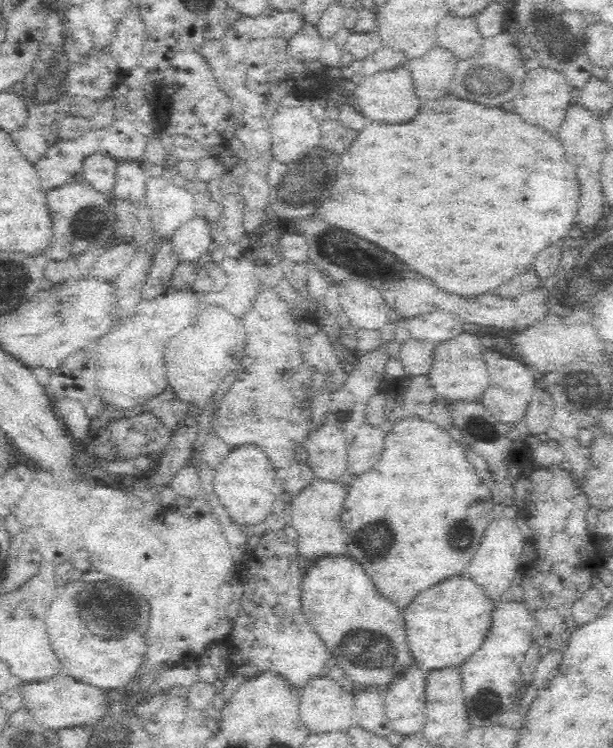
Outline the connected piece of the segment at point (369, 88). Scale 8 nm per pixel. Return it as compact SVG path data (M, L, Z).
M407 65L397 66L390 70L382 70L377 73L378 76L370 76L364 78L358 84L358 92L356 92L356 100L358 102L378 102L378 104L360 104L360 108L354 108L351 115L353 118L362 122L362 120L376 120L376 122L384 122L384 124L408 124L412 122L420 110L422 110L422 102L418 100L415 78Z

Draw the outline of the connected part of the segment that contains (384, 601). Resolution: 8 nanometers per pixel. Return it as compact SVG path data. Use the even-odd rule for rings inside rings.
M326 558L306 567L301 609L312 632L328 646L358 690L386 694L418 666L406 640L404 614L372 584L370 576L354 560Z

